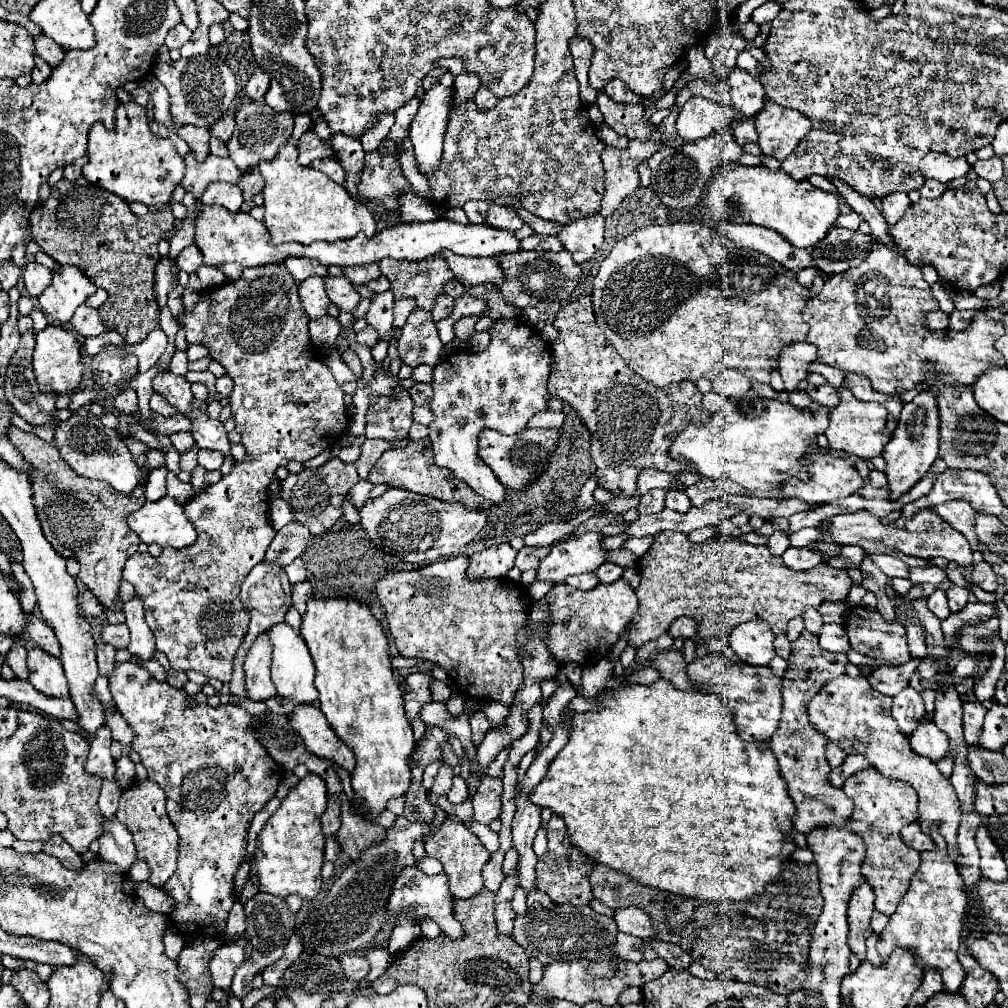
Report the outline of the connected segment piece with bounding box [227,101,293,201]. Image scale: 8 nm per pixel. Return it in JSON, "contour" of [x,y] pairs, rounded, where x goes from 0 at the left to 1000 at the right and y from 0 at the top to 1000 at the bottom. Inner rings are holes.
{"contour":[[[251,100],[251,102],[243,104],[239,110],[235,110],[233,120],[235,120],[233,130],[231,130],[231,136],[225,140],[225,148],[227,148],[227,156],[231,158],[231,162],[237,166],[237,170],[241,170],[241,176],[235,184],[241,189],[241,197],[247,199],[251,193],[261,189],[257,162],[273,158],[277,146],[281,146],[287,140],[289,128],[291,128],[291,114],[289,112],[273,112],[267,104],[263,104],[259,100]]]}

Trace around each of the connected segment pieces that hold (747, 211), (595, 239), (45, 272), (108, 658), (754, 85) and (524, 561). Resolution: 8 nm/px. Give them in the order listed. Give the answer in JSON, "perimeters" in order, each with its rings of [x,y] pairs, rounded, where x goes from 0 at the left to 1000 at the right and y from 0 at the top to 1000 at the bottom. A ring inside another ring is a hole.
{"perimeters":[[[[729,162],[727,168],[719,166],[713,174],[709,174],[701,193],[705,207],[713,213],[713,217],[763,225],[775,231],[789,245],[811,243],[828,223],[832,213],[830,195],[807,186],[803,180],[789,180],[777,170],[741,166],[735,162]]],[[[594,211],[570,217],[566,221],[559,223],[559,229],[555,229],[555,237],[563,249],[566,249],[570,261],[578,261],[586,257],[594,245],[598,243],[598,215]]],[[[27,261],[23,267],[23,279],[27,285],[27,291],[31,295],[39,295],[43,287],[51,281],[51,267],[39,263],[39,261]]],[[[100,638],[96,640],[96,658],[98,658],[98,668],[100,670],[110,670],[110,666],[114,666],[114,648],[116,644],[112,640],[106,640],[106,638]]],[[[729,68],[727,74],[723,74],[723,90],[727,104],[739,112],[741,116],[751,114],[759,104],[759,90],[753,80],[749,80],[741,70]]],[[[519,543],[515,549],[513,549],[513,555],[511,555],[511,563],[515,566],[523,566],[523,564],[533,564],[535,557],[539,553],[545,551],[545,545],[547,543],[535,543],[535,545],[527,545],[527,543]]]]}

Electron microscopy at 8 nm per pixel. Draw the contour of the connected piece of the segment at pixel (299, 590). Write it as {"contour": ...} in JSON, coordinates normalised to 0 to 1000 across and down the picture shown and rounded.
{"contour":[[[301,576],[301,578],[295,578],[293,582],[291,582],[291,602],[301,610],[301,606],[303,606],[303,596],[305,594],[309,594],[311,592],[311,588],[309,588],[309,580],[305,578],[305,576]]]}

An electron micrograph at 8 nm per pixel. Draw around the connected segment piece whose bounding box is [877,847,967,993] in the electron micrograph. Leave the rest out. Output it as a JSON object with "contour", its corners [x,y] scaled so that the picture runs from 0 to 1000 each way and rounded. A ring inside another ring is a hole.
{"contour":[[[938,840],[914,846],[914,860],[906,868],[902,884],[896,888],[890,904],[882,910],[882,918],[872,930],[870,943],[876,949],[876,955],[890,939],[902,941],[910,957],[934,965],[939,985],[951,983],[957,963],[949,951],[949,941],[953,938],[953,912],[957,902],[959,890],[955,886],[955,874]]]}

